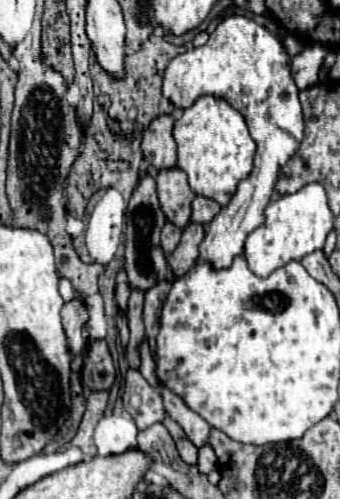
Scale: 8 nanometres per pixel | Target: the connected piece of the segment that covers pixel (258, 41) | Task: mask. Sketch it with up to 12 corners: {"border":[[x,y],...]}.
{"border":[[246,16],[168,64],[178,108],[226,100],[258,146],[208,224],[200,260],[228,268],[264,224],[304,138],[290,56]]}

